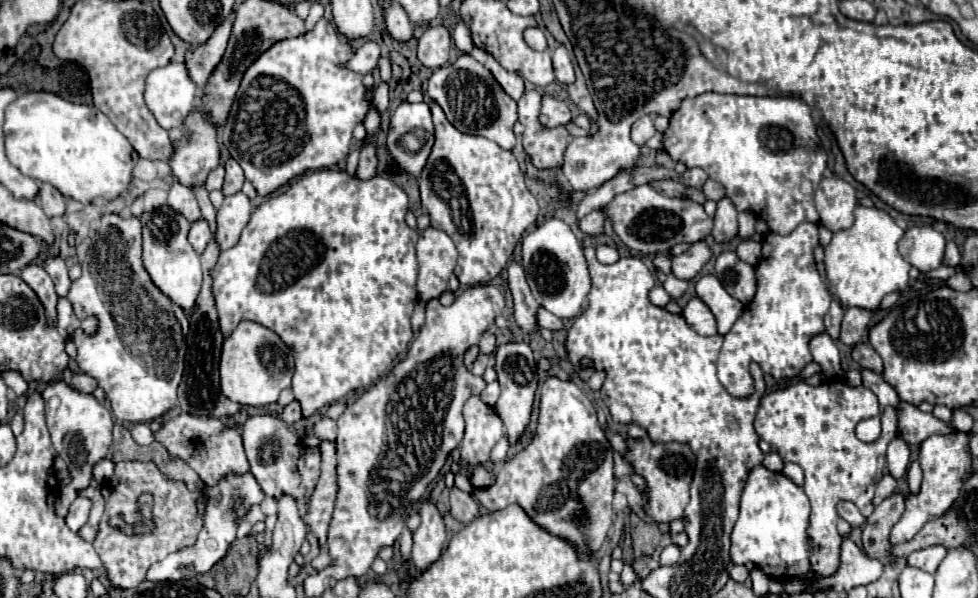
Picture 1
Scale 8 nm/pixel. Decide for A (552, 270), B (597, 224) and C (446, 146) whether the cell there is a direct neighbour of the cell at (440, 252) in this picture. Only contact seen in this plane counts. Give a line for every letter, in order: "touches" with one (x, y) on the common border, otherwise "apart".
A: apart
B: apart
C: touches (451, 240)

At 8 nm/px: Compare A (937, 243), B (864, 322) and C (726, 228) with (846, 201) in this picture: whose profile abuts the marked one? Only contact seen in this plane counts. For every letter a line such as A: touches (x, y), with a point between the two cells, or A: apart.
A: apart
B: apart
C: apart

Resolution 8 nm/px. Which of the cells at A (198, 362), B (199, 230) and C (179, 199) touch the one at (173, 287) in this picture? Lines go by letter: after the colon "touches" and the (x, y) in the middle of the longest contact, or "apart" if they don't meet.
A: touches (201, 282)
B: touches (189, 241)
C: touches (177, 212)

